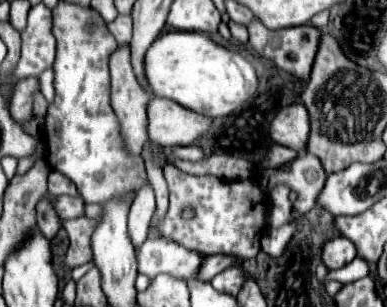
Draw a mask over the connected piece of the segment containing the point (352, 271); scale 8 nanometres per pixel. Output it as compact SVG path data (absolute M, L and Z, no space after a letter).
M355 258L353 262L349 262L347 266L343 266L343 268L339 268L339 270L329 270L325 278L327 278L327 280L339 280L339 282L343 282L343 284L349 284L349 282L353 282L353 280L359 280L359 278L367 276L367 274L369 274L367 262Z

